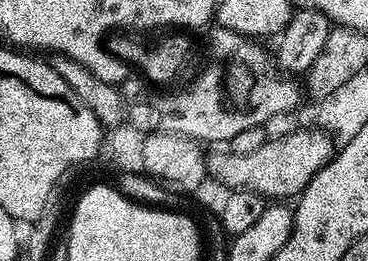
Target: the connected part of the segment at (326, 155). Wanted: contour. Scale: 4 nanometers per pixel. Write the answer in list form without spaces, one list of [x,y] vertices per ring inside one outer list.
[[[317,129],[295,130],[281,139],[269,138],[268,142],[262,145],[262,149],[254,149],[254,153],[211,156],[211,174],[217,175],[225,183],[225,188],[253,191],[272,201],[288,201],[288,198],[291,200],[299,196],[300,192],[306,189],[308,182],[332,160],[334,139]]]

